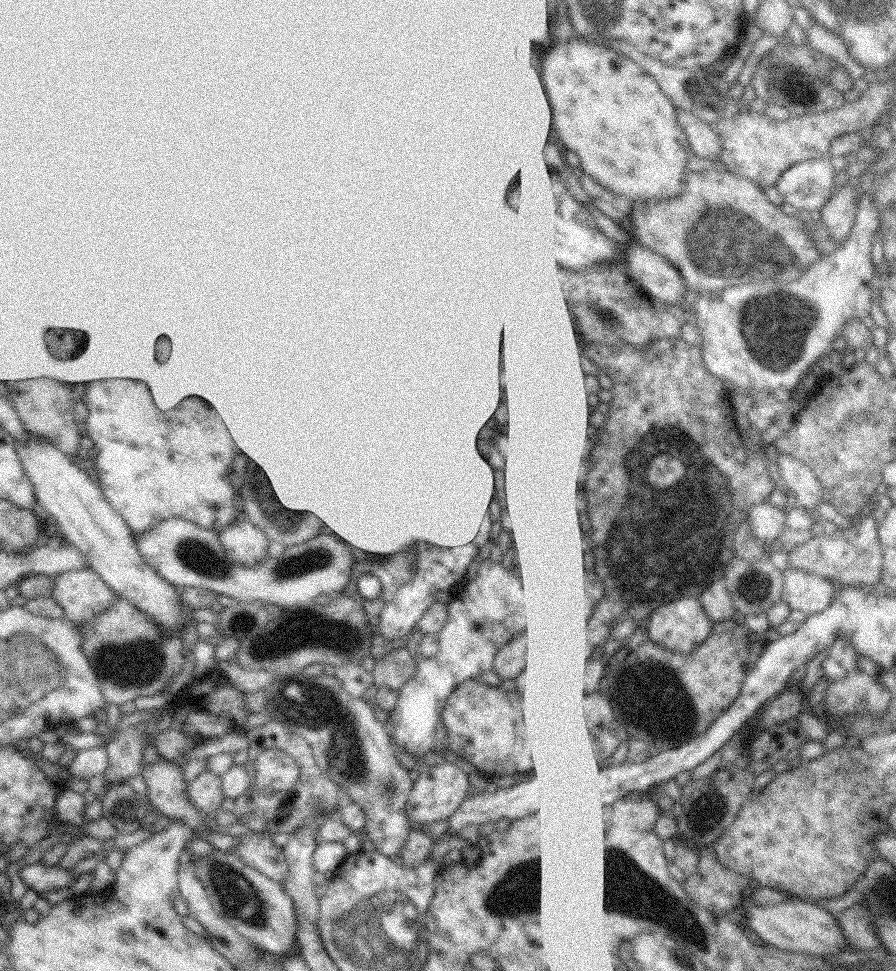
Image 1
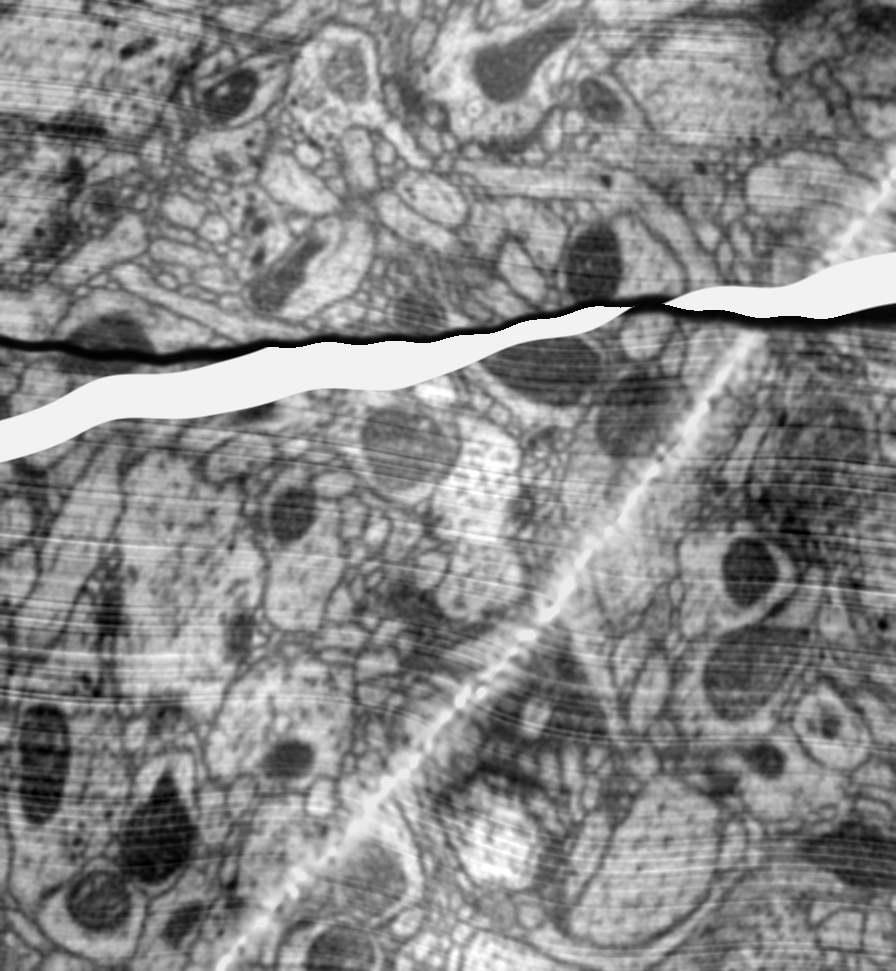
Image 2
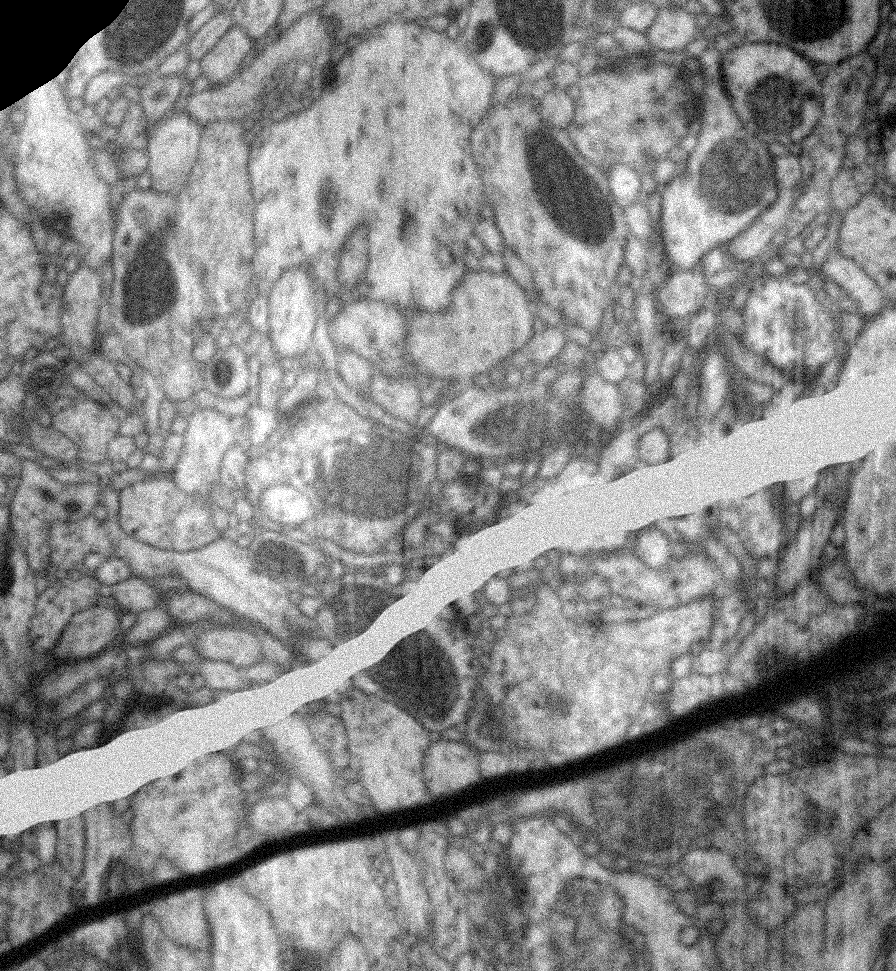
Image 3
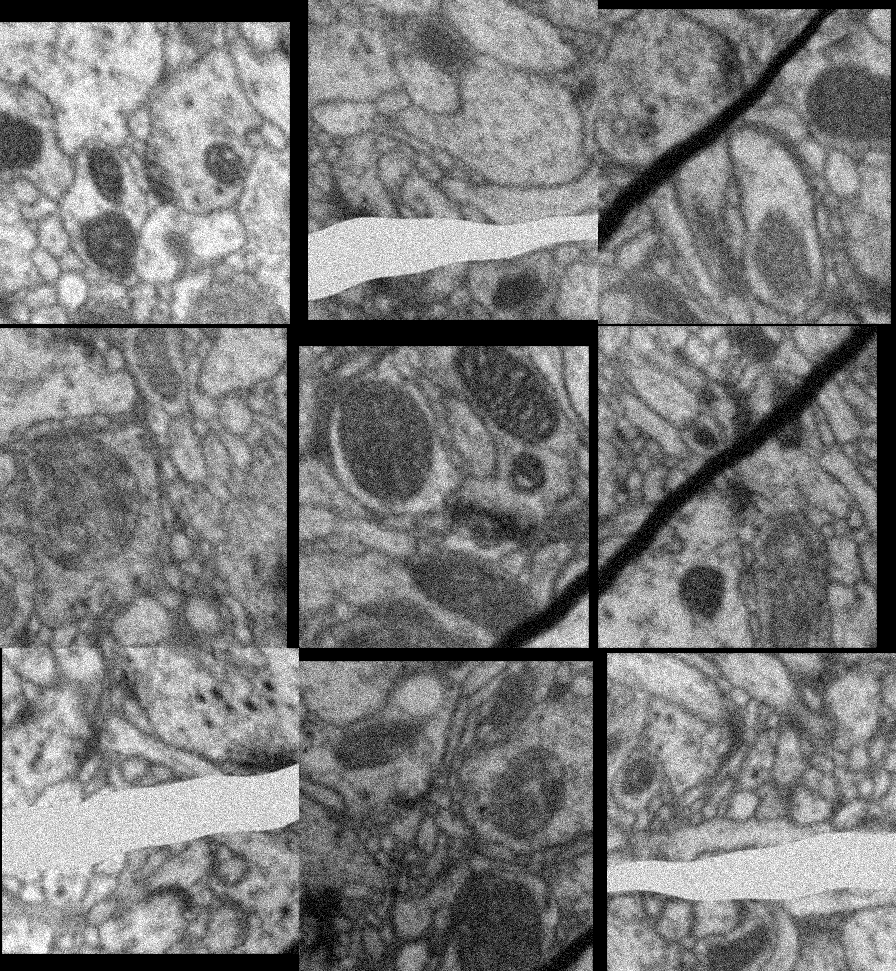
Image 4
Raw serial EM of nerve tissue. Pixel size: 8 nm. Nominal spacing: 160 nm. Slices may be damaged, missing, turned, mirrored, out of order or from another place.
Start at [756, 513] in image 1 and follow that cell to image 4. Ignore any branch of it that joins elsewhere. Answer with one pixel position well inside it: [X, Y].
[250, 346]

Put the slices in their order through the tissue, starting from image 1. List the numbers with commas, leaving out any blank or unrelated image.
1, 2, 3, 4

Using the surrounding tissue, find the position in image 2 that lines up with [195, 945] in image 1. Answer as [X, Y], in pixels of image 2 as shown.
[165, 65]

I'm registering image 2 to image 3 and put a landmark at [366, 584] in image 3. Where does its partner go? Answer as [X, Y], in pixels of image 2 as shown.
[509, 394]

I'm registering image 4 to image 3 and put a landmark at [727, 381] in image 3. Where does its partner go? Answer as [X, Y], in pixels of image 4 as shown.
[681, 129]

